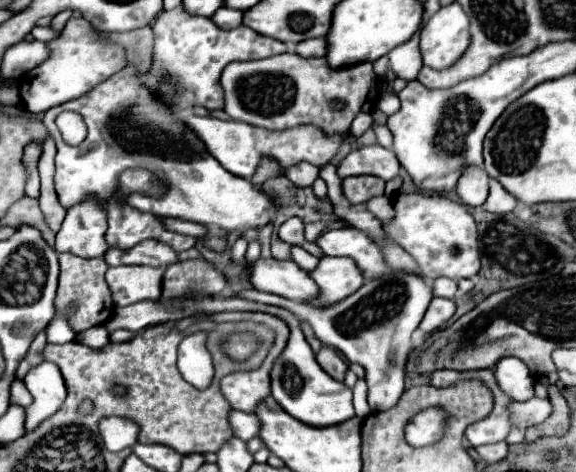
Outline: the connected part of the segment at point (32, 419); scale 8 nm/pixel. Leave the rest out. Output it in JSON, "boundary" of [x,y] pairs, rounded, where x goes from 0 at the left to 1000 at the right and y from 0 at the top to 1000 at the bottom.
{"boundary":[[[68,769],[64,778],[57,778],[40,811],[47,816],[50,833],[57,837],[57,854],[54,862],[47,862],[47,892],[43,892],[43,909],[54,913],[61,909],[75,888],[89,883],[106,858],[109,858],[109,841],[116,837],[113,828],[113,807],[109,794],[102,786],[102,778],[95,769]]]}

